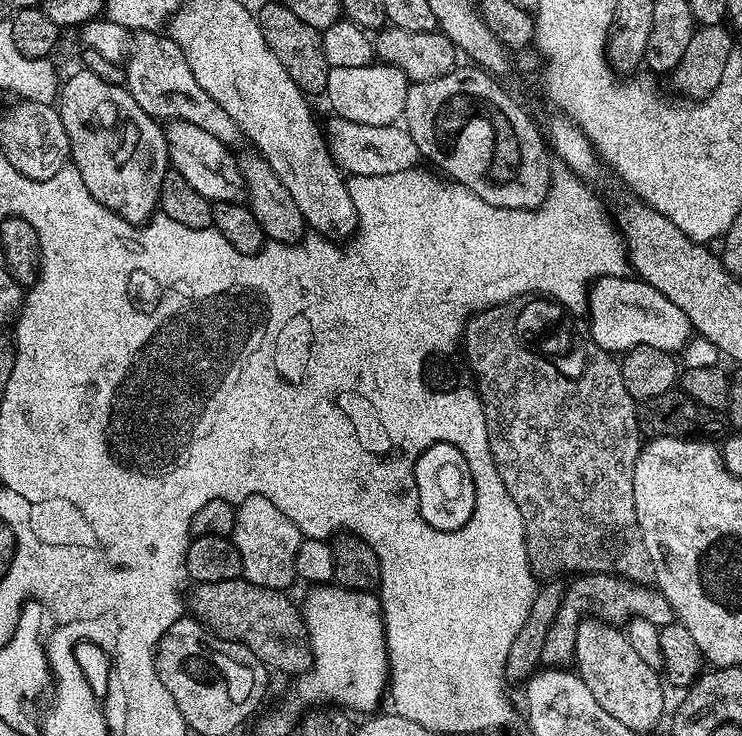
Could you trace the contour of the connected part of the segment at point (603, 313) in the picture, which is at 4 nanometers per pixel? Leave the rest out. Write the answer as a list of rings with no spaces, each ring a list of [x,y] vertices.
[[[603,276],[589,287],[589,336],[597,346],[613,354],[623,354],[640,345],[673,354],[683,351],[694,329],[689,318],[670,298],[634,276]]]

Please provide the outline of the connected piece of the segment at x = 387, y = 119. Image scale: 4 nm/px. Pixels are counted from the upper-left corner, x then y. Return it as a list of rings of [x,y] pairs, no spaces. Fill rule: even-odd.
[[[373,62],[358,68],[330,68],[324,94],[337,117],[358,124],[384,126],[396,124],[403,117],[409,83],[408,76],[400,68]]]

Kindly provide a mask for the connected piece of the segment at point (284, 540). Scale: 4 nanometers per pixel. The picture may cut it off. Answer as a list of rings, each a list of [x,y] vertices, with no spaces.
[[[251,496],[239,501],[236,508],[236,525],[230,539],[236,545],[238,554],[242,558],[243,579],[267,588],[291,589],[292,580],[297,579],[296,559],[302,537],[298,526],[294,526],[294,522],[290,522],[290,518],[286,518],[286,514],[282,514],[282,510],[278,510],[278,506],[274,506],[274,502],[270,502],[270,498]]]

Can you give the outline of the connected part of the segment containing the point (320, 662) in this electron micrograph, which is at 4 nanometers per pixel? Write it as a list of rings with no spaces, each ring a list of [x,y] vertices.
[[[316,586],[309,592],[302,603],[302,615],[314,659],[311,669],[295,681],[297,698],[312,704],[308,706],[339,706],[352,714],[375,713],[390,684],[379,595],[339,586]]]

